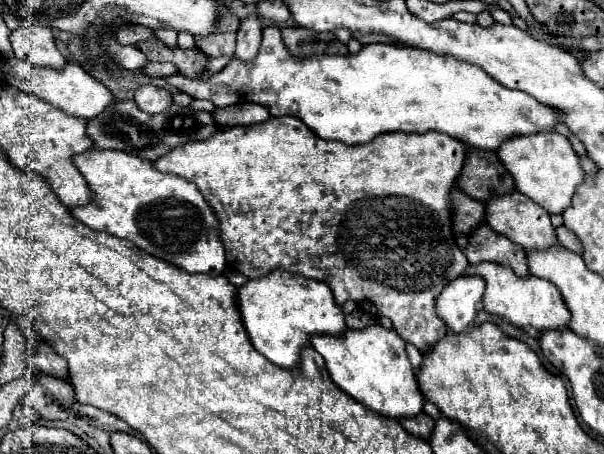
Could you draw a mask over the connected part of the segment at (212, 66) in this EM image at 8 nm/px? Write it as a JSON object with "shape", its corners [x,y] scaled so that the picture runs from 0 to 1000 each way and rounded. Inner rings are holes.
{"shape":[[[377,123],[348,128],[343,139],[343,150],[339,150],[339,159],[336,159],[331,174],[339,176],[339,172],[346,172],[346,167],[363,159],[379,139],[381,132],[382,128]]]}

